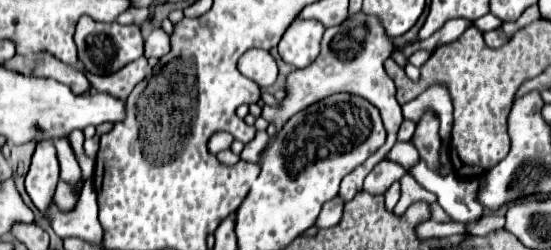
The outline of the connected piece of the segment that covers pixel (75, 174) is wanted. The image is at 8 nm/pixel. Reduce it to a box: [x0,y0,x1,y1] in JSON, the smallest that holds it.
[54,138,82,186]

